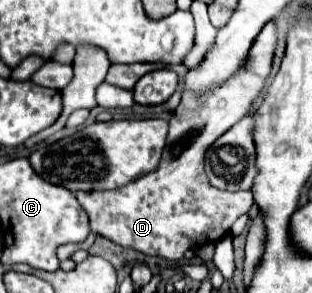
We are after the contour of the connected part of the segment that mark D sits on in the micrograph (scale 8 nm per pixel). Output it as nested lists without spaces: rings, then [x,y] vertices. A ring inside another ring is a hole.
[[[268,21],[252,43],[248,61],[244,63],[244,69],[236,73],[236,77],[230,77],[216,89],[208,89],[204,97],[182,93],[180,105],[170,119],[170,131],[160,167],[154,173],[144,175],[114,191],[78,191],[76,197],[90,217],[92,233],[84,243],[60,245],[58,259],[70,259],[72,253],[76,253],[78,249],[88,249],[94,243],[96,233],[122,247],[132,247],[166,261],[180,261],[190,247],[202,247],[224,237],[230,231],[230,225],[240,215],[250,211],[254,201],[250,191],[226,193],[214,189],[204,173],[204,153],[208,151],[208,145],[212,145],[212,141],[216,141],[234,123],[250,113],[254,101],[266,85],[266,77],[272,71],[276,45],[276,23]]]

